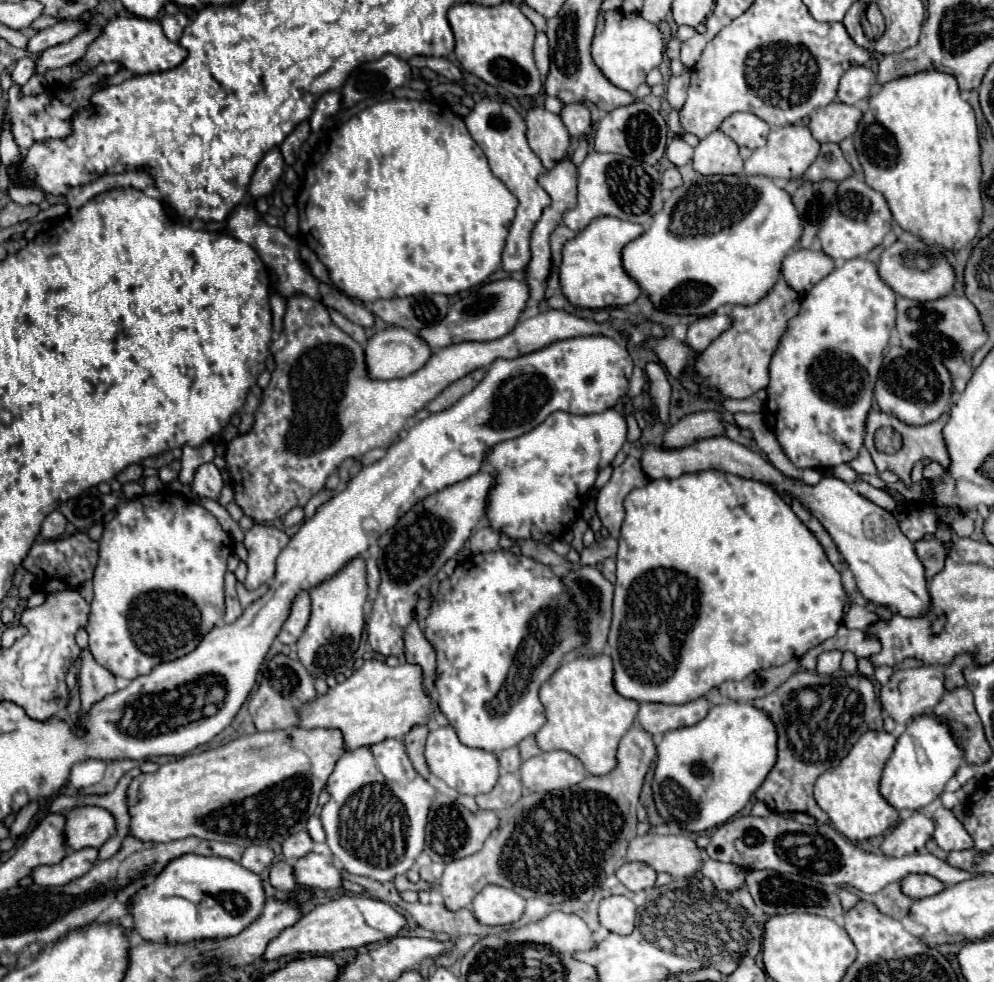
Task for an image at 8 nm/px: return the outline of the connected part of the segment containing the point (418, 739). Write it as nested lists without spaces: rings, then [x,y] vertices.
[[[420,724],[420,726],[414,726],[402,740],[406,744],[406,750],[408,750],[408,756],[414,764],[414,768],[424,776],[424,778],[430,778],[430,772],[428,772],[428,764],[426,764],[426,758],[424,758],[424,744],[426,744],[426,736],[430,732],[430,726],[428,724]]]

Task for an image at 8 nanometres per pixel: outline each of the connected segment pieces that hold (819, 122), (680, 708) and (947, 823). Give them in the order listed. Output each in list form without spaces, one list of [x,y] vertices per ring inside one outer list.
[[[830,102],[828,106],[816,110],[808,128],[818,142],[840,142],[856,132],[860,118],[860,108],[842,102]]]
[[[696,698],[686,704],[652,704],[644,702],[638,710],[640,726],[650,734],[664,734],[668,730],[694,726],[708,714],[708,700]]]
[[[938,808],[936,810],[934,824],[936,824],[936,830],[934,830],[932,838],[936,840],[936,844],[944,852],[974,848],[974,842],[972,842],[970,834],[964,830],[962,822],[948,808]]]

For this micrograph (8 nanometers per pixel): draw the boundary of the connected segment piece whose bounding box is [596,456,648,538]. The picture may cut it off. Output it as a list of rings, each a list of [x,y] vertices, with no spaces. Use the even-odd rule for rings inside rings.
[[[628,456],[624,464],[614,468],[610,480],[596,496],[596,512],[602,524],[608,528],[610,536],[618,538],[620,526],[624,520],[624,498],[634,490],[648,482],[646,474],[640,468],[638,458]]]

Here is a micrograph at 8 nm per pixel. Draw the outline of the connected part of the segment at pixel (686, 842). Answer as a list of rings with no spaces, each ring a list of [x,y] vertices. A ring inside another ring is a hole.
[[[644,834],[636,836],[626,850],[626,862],[644,862],[656,872],[668,872],[672,878],[690,878],[700,868],[700,850],[689,834]]]

